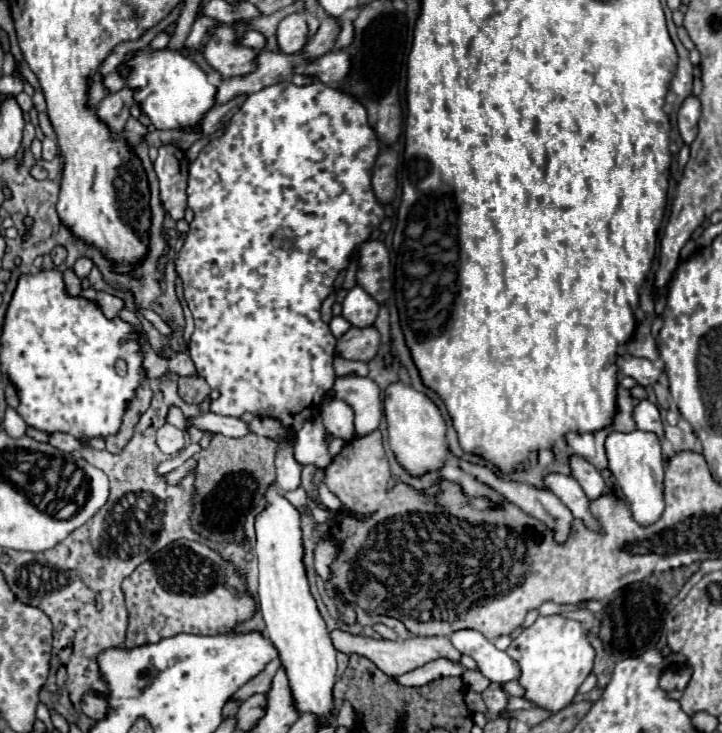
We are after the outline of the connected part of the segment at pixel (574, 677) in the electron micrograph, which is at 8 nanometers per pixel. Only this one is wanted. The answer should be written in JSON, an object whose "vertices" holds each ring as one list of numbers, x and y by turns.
{"vertices":[[563,615,539,617,531,627,523,629,521,635,511,641,507,653,521,663,519,683,527,691,525,699,549,711,561,711,575,699,579,685,593,669,595,657,583,625]]}

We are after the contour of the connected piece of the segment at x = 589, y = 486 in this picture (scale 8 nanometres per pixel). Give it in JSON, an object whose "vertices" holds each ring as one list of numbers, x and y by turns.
{"vertices":[[571,455,569,467,571,467,571,475,579,481,581,489,585,491,585,495,589,499,597,499,605,491,605,481,603,481,601,473,587,459,583,459,579,455]]}

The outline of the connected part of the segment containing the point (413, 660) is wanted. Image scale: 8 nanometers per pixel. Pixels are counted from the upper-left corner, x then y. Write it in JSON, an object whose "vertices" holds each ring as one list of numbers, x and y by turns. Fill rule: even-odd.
{"vertices":[[341,629,331,631,331,641,335,645,337,651,345,653,345,655,361,655,367,657,369,661,373,661,385,675,389,677,399,677,403,673,409,673,441,655,445,655,447,659,459,661,459,651,451,645,449,637,413,637,413,639,405,639,405,641,387,641,387,639,373,639,373,637,365,637,365,635,353,635]]}

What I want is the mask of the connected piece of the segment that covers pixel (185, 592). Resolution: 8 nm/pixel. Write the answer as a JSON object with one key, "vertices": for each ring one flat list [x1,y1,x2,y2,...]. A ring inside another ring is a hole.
{"vertices":[[179,539,141,563,123,581,125,603,129,609,127,647,159,643,181,631,199,631,199,635,227,635,241,621,255,615,257,603,247,591,245,577,233,561,225,561,217,551,199,541]]}

